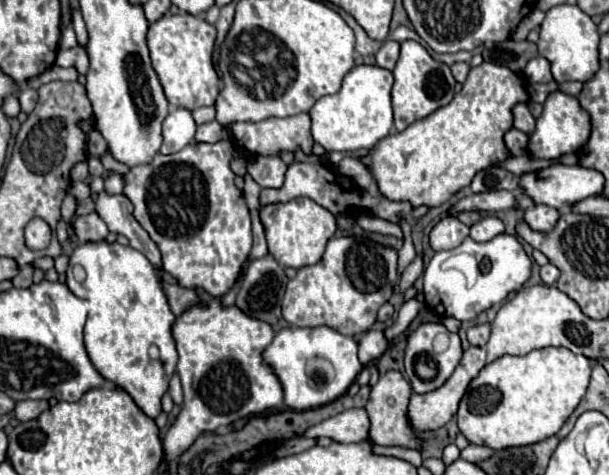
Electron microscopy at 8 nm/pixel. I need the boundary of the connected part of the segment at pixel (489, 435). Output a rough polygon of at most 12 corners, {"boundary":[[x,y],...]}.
{"boundary":[[567,348],[501,356],[469,384],[461,434],[505,450],[555,436],[587,392]]}

